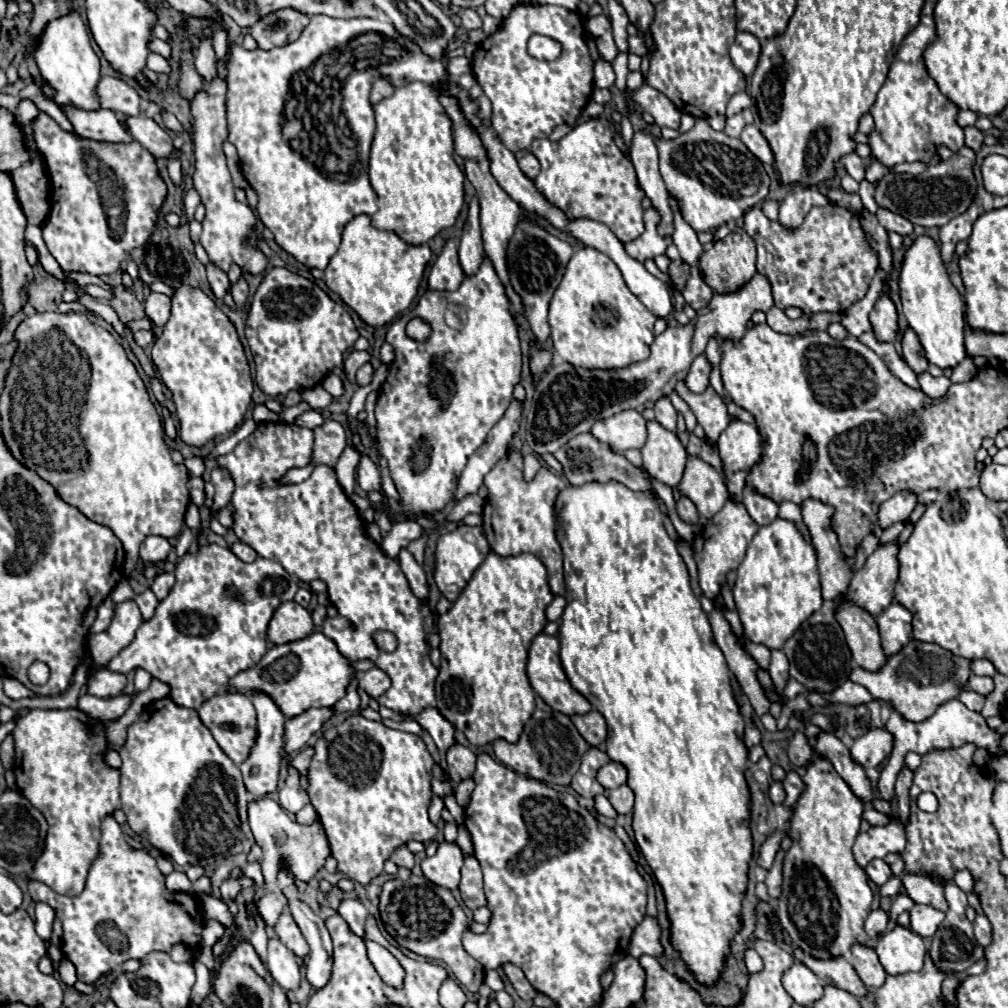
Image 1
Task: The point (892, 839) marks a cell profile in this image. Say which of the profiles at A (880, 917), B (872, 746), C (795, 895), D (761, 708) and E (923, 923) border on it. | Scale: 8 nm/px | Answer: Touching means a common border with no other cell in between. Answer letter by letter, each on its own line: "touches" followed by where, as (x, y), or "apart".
A: apart
B: apart
C: touches (852, 853)
D: apart
E: apart

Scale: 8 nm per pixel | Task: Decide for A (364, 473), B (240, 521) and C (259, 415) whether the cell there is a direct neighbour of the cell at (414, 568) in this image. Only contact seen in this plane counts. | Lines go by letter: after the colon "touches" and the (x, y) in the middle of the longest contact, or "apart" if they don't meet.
A: apart
B: touches (409, 584)
C: apart

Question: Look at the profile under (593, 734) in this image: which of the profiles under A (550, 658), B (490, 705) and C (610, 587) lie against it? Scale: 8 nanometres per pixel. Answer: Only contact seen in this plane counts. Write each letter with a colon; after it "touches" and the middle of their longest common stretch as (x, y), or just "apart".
A: touches (582, 713)
B: apart
C: touches (605, 721)

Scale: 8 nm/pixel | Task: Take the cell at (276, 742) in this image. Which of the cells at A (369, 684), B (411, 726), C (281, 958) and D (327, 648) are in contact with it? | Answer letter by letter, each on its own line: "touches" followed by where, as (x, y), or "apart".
A: apart
B: apart
C: apart
D: touches (273, 701)

